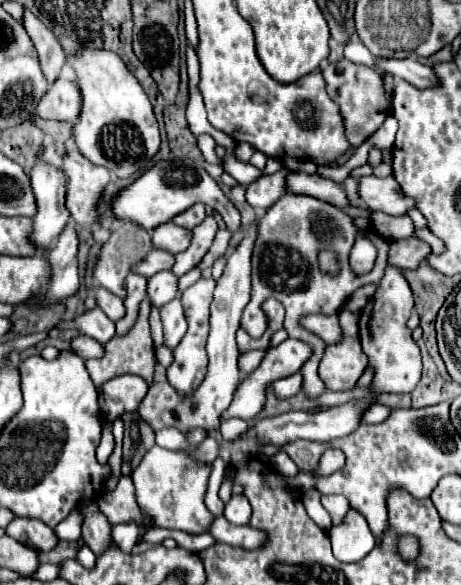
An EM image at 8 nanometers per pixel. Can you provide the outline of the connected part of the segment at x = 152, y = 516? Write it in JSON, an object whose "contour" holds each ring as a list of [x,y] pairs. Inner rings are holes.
{"contour":[[[153,446],[131,474],[137,504],[141,512],[149,516],[149,524],[139,528],[139,540],[149,528],[173,528],[187,534],[209,532],[215,520],[203,502],[209,472],[211,470],[203,470],[203,466],[187,466],[187,458],[183,458],[183,454],[171,454],[171,450]]]}

